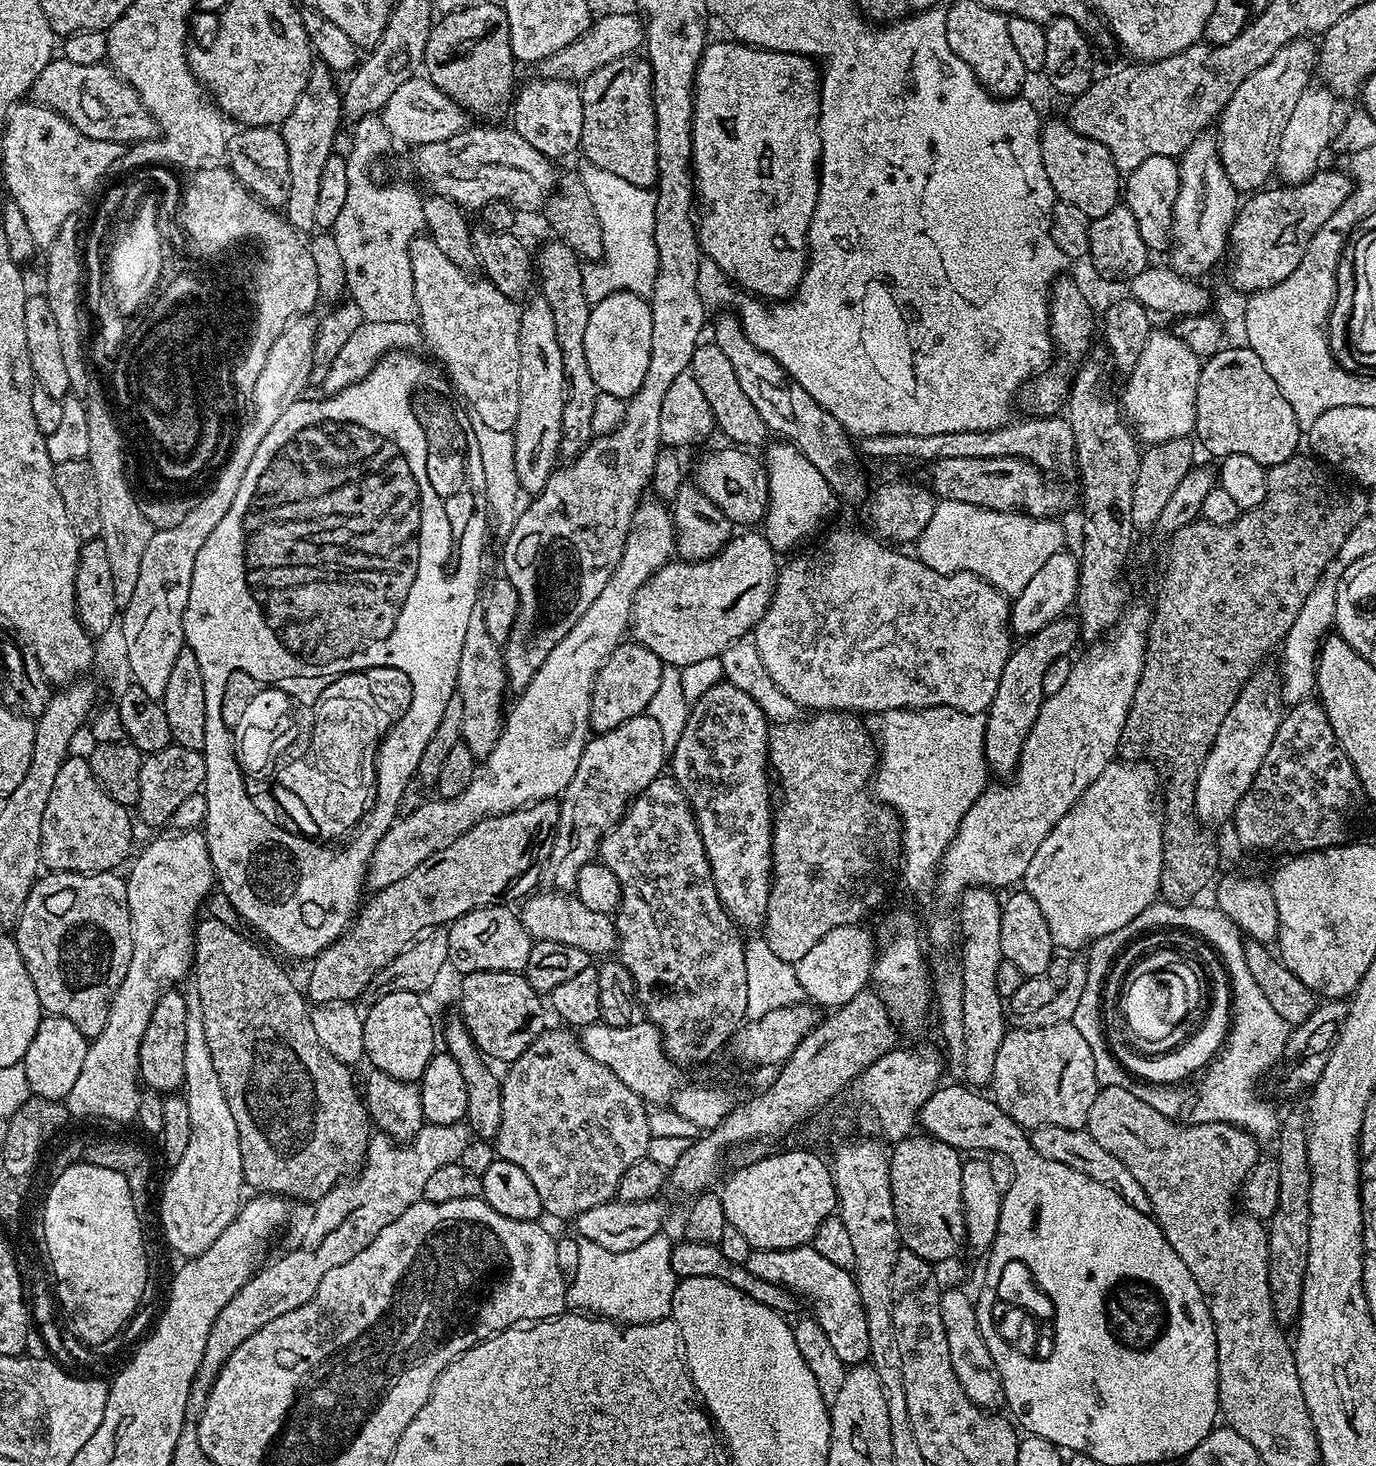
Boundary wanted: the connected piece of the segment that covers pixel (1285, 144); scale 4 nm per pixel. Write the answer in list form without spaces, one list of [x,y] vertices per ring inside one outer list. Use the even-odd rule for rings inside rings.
[[[1313,80],[1298,98],[1286,127],[1278,142],[1276,171],[1285,185],[1301,184],[1308,181],[1321,167],[1320,160],[1332,140],[1336,96],[1323,81]]]

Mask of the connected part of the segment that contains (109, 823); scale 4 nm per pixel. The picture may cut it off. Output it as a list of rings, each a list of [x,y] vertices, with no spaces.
[[[69,755],[54,778],[54,790],[50,790],[46,814],[42,814],[40,858],[43,867],[54,872],[110,872],[134,852],[129,809],[110,798],[94,778],[87,759],[76,755]]]

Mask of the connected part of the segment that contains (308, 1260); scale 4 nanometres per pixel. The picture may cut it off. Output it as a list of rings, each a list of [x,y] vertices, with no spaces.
[[[425,1123],[411,1142],[397,1142],[383,1134],[373,1135],[368,1141],[364,1163],[352,1178],[356,1180],[337,1184],[319,1200],[317,1208],[320,1209],[305,1226],[296,1248],[278,1257],[273,1264],[265,1263],[250,1282],[222,1306],[222,1314],[214,1320],[210,1338],[206,1340],[206,1354],[192,1384],[191,1407],[203,1409],[216,1375],[238,1345],[266,1326],[266,1322],[274,1322],[274,1318],[282,1318],[282,1314],[290,1314],[290,1310],[298,1310],[298,1306],[310,1302],[328,1271],[342,1266],[342,1262],[350,1262],[354,1254],[362,1254],[394,1218],[406,1214],[410,1206],[424,1199],[430,1174],[441,1166],[457,1163],[469,1139],[469,1129],[463,1123]]]

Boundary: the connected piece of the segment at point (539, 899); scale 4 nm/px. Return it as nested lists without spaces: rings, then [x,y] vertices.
[[[560,890],[551,891],[533,893],[521,905],[523,908],[520,909],[519,918],[535,941],[542,940],[567,948],[580,949],[592,958],[604,958],[617,951],[620,939],[616,933],[616,921],[612,916],[589,910],[574,894]]]

